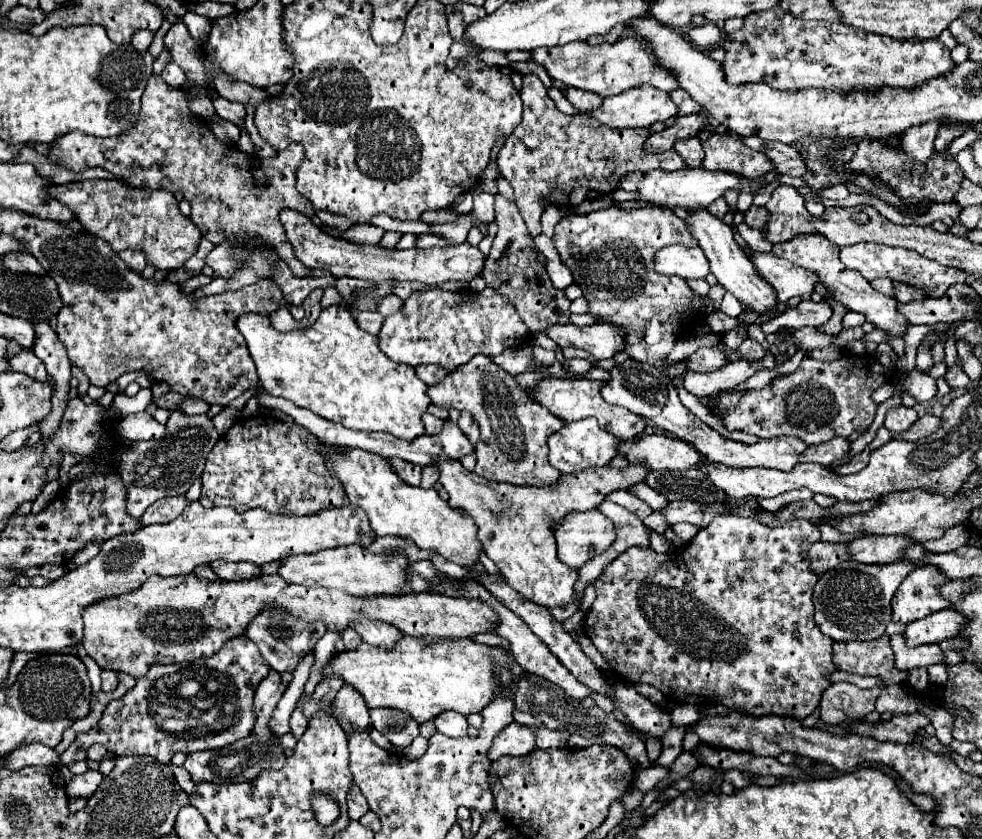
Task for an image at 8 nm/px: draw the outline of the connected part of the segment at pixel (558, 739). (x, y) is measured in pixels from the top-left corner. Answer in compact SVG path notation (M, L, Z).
M535 729L537 735L537 745L535 749L545 749L545 747L559 747L559 743L567 743L570 733L567 731L551 731L551 729Z

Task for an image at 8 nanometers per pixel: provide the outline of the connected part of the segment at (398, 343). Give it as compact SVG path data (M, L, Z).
M489 287L483 293L463 291L449 293L441 289L417 291L407 301L401 313L387 317L379 335L381 351L397 361L417 367L421 363L433 363L447 371L467 363L473 355L495 357L511 347L519 347L529 339L527 325L519 319L515 307L501 295L495 295Z

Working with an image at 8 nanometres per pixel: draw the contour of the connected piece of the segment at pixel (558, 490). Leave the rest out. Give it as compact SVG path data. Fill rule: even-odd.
M437 457L433 465L439 469L439 483L449 493L449 503L467 511L467 515L475 519L485 555L495 561L505 581L509 581L509 587L513 587L527 601L533 601L547 609L567 605L581 607L583 603L583 593L575 591L579 573L557 559L551 523L561 519L569 511L595 509L607 493L627 489L643 481L647 475L645 467L593 467L593 471L581 471L579 475L563 475L551 487L539 489L479 479L455 459ZM495 515L501 517L497 519Z

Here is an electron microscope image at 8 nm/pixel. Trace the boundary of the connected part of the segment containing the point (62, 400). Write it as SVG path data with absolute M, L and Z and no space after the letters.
M31 319L31 325L35 329L35 345L33 353L45 363L47 373L55 379L53 387L53 409L51 413L41 421L39 431L43 437L51 437L63 417L63 411L67 409L67 393L69 393L69 381L71 381L71 363L67 357L67 351L63 343L59 341L57 333L49 327L45 319Z

